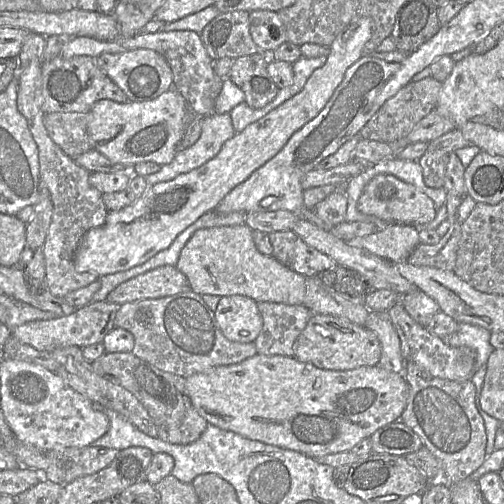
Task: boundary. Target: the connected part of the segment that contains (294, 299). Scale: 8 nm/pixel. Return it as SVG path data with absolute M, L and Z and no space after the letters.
M246 224L198 229L182 248L175 267L186 276L190 290L199 295L209 294L219 297L244 295L256 302L303 305L306 295L306 277L284 266L272 255L266 256L259 252L252 232Z

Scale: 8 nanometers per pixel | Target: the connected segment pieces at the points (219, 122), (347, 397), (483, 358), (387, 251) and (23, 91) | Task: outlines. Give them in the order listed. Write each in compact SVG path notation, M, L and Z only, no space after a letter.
M229 113L203 117L197 141L188 148L178 149L170 163L162 165L157 172L143 177L149 185L153 185L172 180L179 174L198 168L216 156L223 144L234 134Z
M256 354L240 363L221 365L201 373L193 374L185 379L185 388L186 395L190 398L193 407L208 423L220 429L235 432L251 440L300 452L312 459L318 459L328 454L349 452L363 439L370 438L378 429L400 420L409 397L409 385L404 377L404 373L388 371L378 364L376 366L362 366L347 371L325 370L311 363L300 362L295 357L261 354Z
M458 323L457 330L445 337L441 337L447 345L452 347L466 346L476 351L478 367L486 365L494 348L490 343L491 332L484 327Z
M390 224L370 235L346 242L391 263L407 261L412 251L420 244L419 231L414 226L402 224Z
M32 59L20 72L17 109L26 118L38 148L39 192L46 188L53 204L52 219L43 247L45 289L53 296L63 298L69 292L85 287L100 278L95 272L77 272L74 267L74 256L84 235L91 228L102 226L109 211L103 202L102 193L89 183L90 172L66 155L50 138L45 128L41 67L40 59Z

